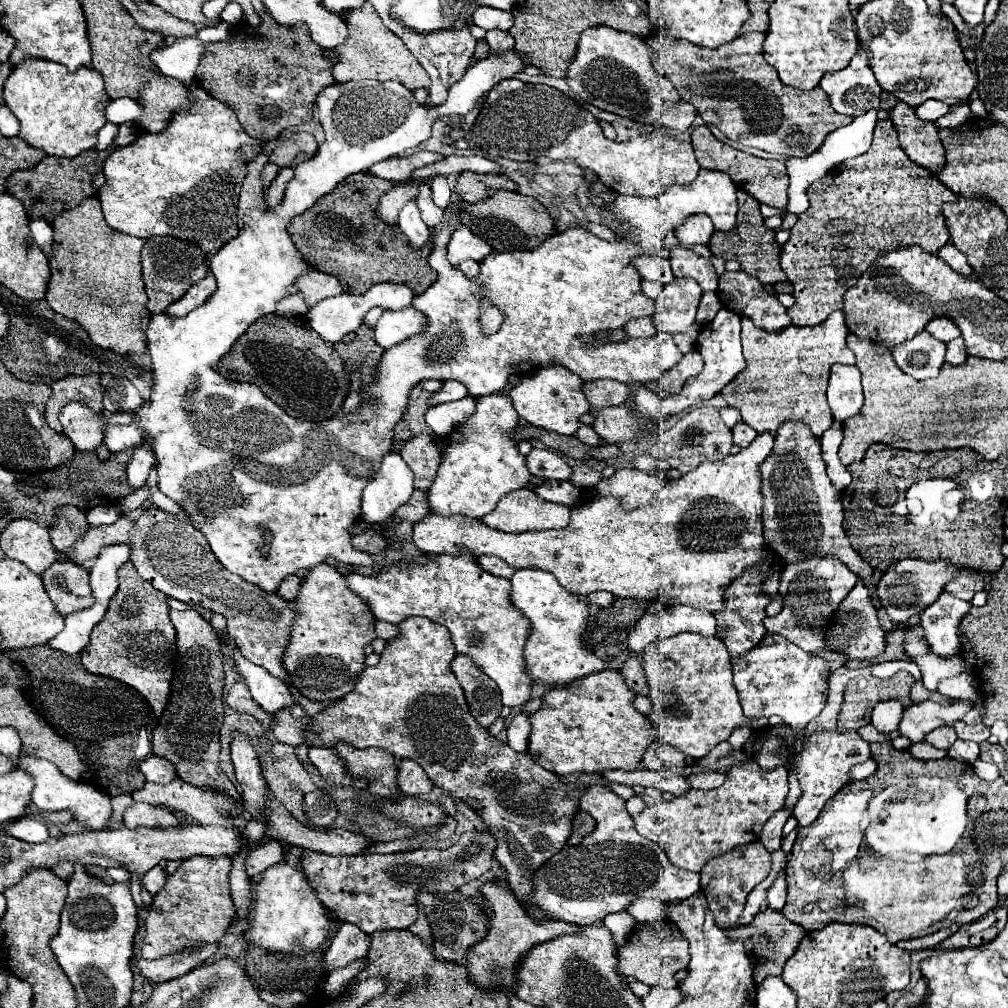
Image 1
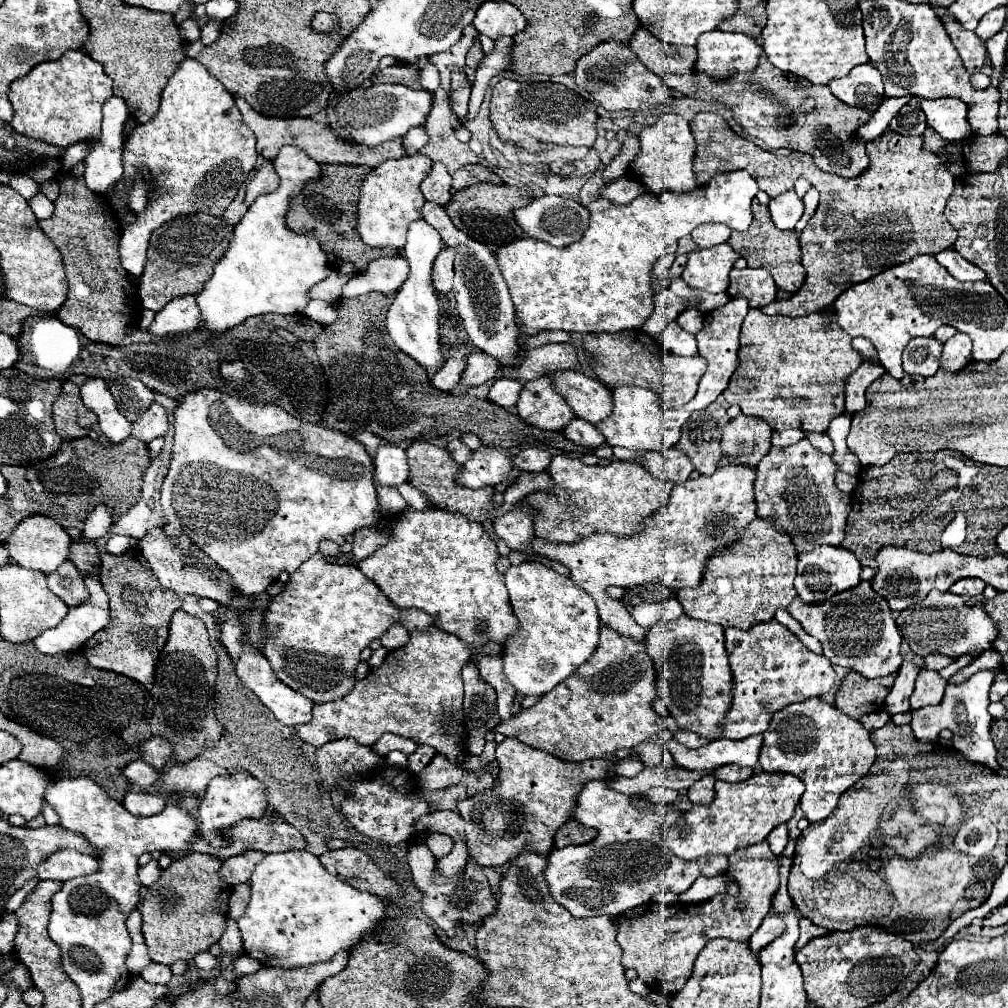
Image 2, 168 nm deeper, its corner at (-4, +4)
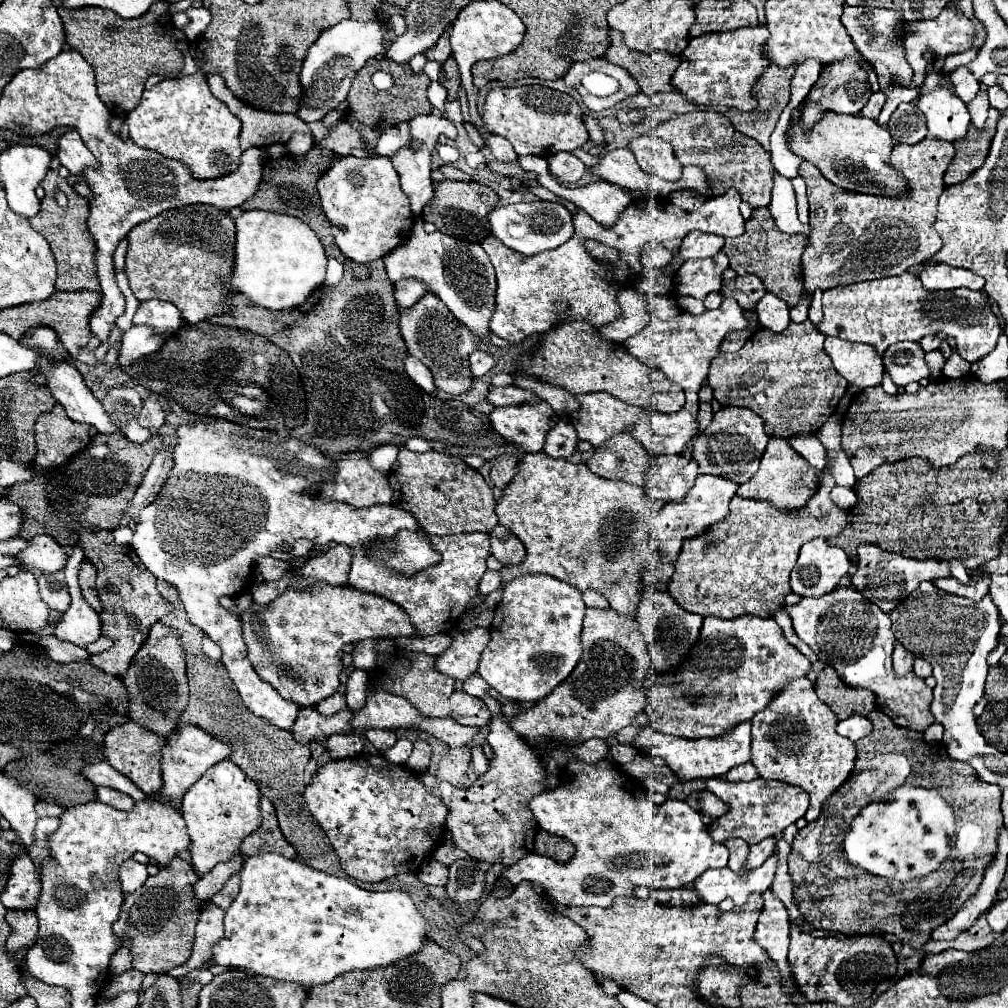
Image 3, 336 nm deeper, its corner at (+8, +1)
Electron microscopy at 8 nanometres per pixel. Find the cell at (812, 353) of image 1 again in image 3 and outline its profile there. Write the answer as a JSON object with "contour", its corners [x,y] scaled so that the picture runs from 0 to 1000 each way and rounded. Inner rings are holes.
{"contour":[[[803,316],[797,320],[785,320],[775,330],[767,330],[765,326],[753,326],[739,338],[739,342],[731,350],[713,350],[705,358],[701,380],[707,384],[709,396],[715,402],[741,404],[749,408],[759,418],[759,430],[763,434],[783,436],[785,432],[811,430],[818,416],[828,410],[832,396],[840,388],[840,376],[836,376],[828,368],[822,352],[816,346],[816,338],[818,334]]]}

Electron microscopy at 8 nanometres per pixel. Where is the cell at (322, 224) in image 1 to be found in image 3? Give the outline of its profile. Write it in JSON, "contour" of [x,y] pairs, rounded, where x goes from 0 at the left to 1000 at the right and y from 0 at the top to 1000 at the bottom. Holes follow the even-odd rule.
{"contour":[[[314,144],[309,146],[309,150],[305,154],[285,152],[277,158],[263,156],[261,158],[261,174],[259,174],[259,182],[255,186],[255,191],[249,197],[245,197],[245,201],[241,201],[239,209],[243,209],[243,207],[263,207],[263,209],[273,209],[273,211],[283,211],[283,213],[297,215],[301,221],[305,221],[314,231],[314,235],[318,237],[318,241],[322,245],[324,255],[330,255],[336,261],[342,261],[344,255],[340,255],[340,251],[332,245],[332,239],[330,239],[330,233],[328,233],[328,221],[320,213],[316,191],[313,188],[316,172],[326,166],[328,158],[330,158],[330,152],[324,150],[324,148],[316,148]]]}

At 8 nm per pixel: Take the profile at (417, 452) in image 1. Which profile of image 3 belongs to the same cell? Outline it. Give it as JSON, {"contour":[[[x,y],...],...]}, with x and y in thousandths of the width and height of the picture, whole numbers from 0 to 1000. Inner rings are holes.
{"contour":[[[396,445],[392,463],[388,465],[388,483],[392,503],[406,507],[418,525],[428,531],[453,531],[465,527],[487,527],[493,521],[489,485],[481,473],[467,465],[457,453],[424,447],[412,449]]]}

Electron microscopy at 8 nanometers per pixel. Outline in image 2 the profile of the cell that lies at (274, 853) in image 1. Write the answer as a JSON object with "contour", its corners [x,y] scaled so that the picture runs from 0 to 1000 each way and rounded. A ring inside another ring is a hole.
{"contour":[[[247,843],[247,845],[241,845],[237,849],[221,851],[221,861],[217,863],[217,867],[229,879],[239,877],[239,875],[247,875],[253,859],[257,857],[257,853],[261,853],[261,849],[263,849],[263,845]]]}

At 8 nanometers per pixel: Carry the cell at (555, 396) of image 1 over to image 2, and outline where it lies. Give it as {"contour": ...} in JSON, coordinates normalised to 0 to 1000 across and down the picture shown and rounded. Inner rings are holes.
{"contour":[[[543,371],[519,383],[513,399],[513,411],[523,421],[537,427],[559,427],[568,415],[566,403],[559,397],[559,391],[551,387],[549,375]]]}

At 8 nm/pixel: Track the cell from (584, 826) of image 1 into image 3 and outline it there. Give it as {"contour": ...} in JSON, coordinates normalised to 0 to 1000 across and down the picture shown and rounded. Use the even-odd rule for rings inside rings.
{"contour":[[[535,824],[531,828],[531,846],[541,848],[553,856],[563,856],[568,850],[570,840],[553,828],[545,828],[541,824]]]}

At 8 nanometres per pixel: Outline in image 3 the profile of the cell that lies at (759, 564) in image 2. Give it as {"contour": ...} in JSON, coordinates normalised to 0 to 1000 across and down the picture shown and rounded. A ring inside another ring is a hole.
{"contour":[[[817,464],[811,489],[789,507],[729,491],[721,515],[707,519],[689,535],[678,537],[666,580],[662,580],[666,592],[680,606],[695,612],[709,610],[727,614],[741,608],[765,612],[769,606],[777,604],[779,590],[785,586],[783,568],[791,557],[795,541],[809,533],[822,535],[832,531],[840,521],[840,507],[822,495],[822,487],[827,482],[824,469]]]}

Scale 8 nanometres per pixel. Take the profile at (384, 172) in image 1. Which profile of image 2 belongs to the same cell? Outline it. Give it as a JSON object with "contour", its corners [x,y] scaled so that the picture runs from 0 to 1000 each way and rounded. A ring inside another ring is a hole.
{"contour":[[[233,95],[235,107],[241,113],[243,123],[253,131],[255,135],[255,151],[259,155],[263,155],[265,159],[273,159],[275,151],[283,145],[283,143],[291,143],[297,145],[305,155],[309,155],[313,161],[316,163],[344,163],[344,165],[366,165],[372,167],[376,165],[380,159],[392,159],[392,157],[400,157],[406,155],[404,149],[400,147],[398,139],[388,139],[378,143],[376,147],[356,147],[354,143],[342,141],[336,135],[332,135],[332,131],[324,125],[324,123],[314,123],[309,117],[267,117],[267,115],[259,115],[255,113],[241,97]]]}

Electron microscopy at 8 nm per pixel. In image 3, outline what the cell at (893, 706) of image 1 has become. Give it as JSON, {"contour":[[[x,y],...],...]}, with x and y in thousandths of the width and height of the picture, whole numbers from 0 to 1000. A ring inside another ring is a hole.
{"contour":[[[888,638],[888,646],[886,646],[886,664],[890,670],[898,670],[906,664],[906,656],[908,650],[904,646],[900,646],[894,638]]]}

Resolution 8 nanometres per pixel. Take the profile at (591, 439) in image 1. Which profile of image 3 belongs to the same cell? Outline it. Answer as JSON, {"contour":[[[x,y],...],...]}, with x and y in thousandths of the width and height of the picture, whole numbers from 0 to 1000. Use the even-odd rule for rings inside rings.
{"contour":[[[555,418],[541,436],[539,447],[551,455],[564,455],[572,447],[572,430],[564,418]]]}

